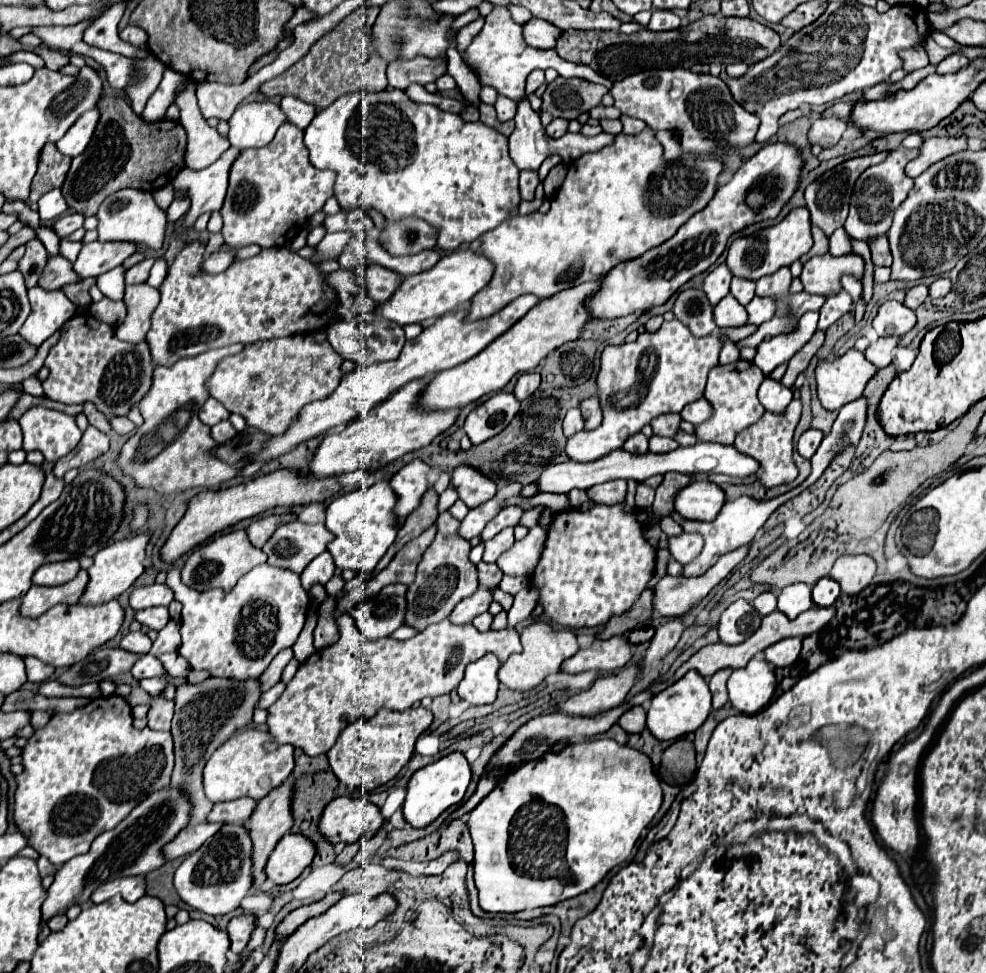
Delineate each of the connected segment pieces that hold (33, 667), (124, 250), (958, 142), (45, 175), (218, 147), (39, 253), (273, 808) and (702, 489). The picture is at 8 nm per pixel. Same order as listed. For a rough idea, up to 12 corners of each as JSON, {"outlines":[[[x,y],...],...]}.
{"outlines":[[[28,656],[26,674],[30,682],[44,682],[54,674],[38,658]],[[134,244],[82,246],[72,268],[82,280],[120,266]],[[928,138],[908,162],[916,178],[934,162],[966,150],[966,138]],[[54,144],[40,154],[30,202],[52,188],[60,188],[70,158]],[[188,80],[174,102],[186,130],[184,164],[202,170],[230,148],[200,114]],[[36,238],[26,244],[18,272],[26,288],[36,286],[48,262],[44,244]],[[292,780],[258,802],[244,822],[252,840],[252,886],[292,826]],[[692,482],[674,496],[684,520],[714,520],[724,500],[716,484]]]}

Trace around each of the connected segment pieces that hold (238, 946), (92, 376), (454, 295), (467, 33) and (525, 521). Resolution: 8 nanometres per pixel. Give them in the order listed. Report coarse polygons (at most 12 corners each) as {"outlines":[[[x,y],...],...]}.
{"outlines":[[[254,916],[228,922],[230,950],[240,954],[254,930]],[[78,312],[50,348],[46,398],[126,416],[152,386],[148,342]],[[470,248],[402,280],[376,314],[400,326],[472,300],[494,264]],[[484,18],[461,28],[456,36],[457,50],[462,55],[470,41],[480,32]],[[538,505],[527,511],[519,524],[531,528],[545,506]]]}

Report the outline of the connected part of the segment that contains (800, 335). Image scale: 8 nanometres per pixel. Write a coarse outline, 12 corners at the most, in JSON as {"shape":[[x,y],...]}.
{"shape":[[806,312],[796,332],[764,340],[754,362],[766,376],[812,338],[818,312]]}

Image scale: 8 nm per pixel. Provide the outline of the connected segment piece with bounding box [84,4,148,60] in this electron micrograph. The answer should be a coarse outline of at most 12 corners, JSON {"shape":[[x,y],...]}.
{"shape":[[126,4],[108,8],[84,30],[84,42],[126,58],[148,52],[122,42],[116,24]]}

